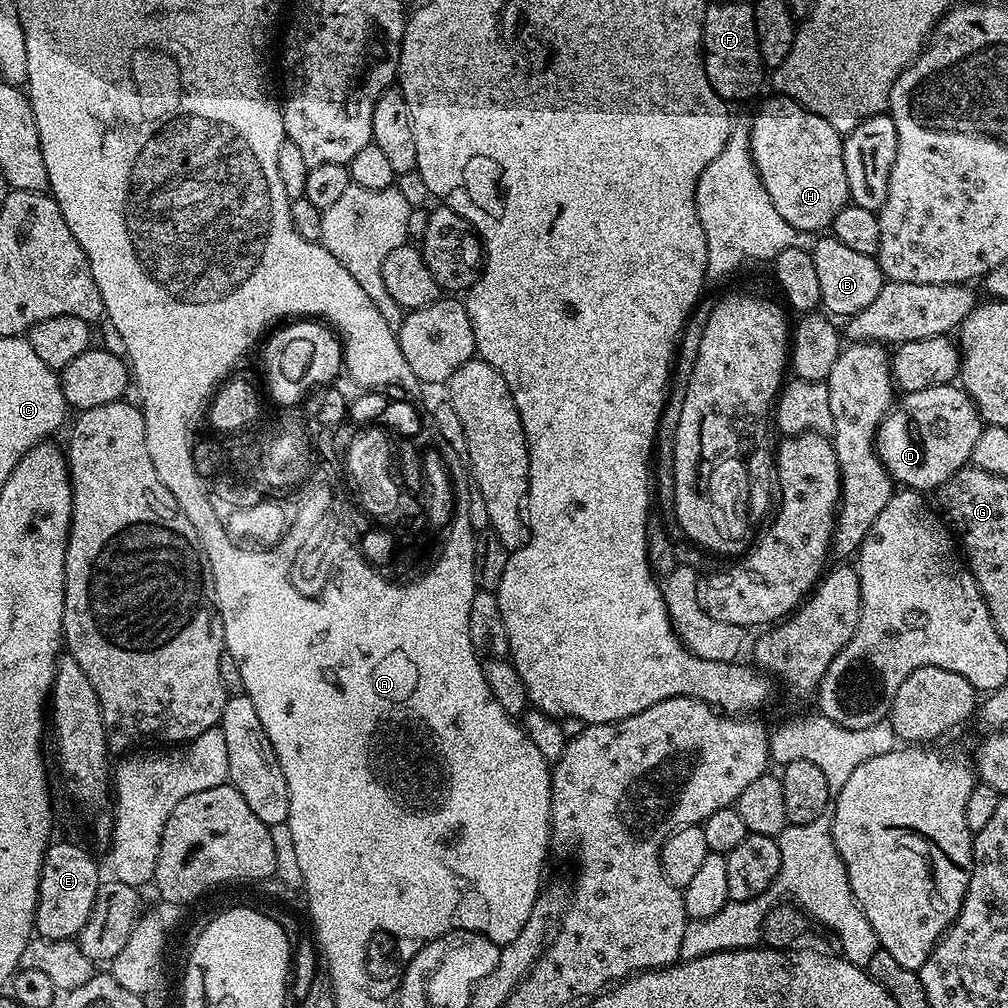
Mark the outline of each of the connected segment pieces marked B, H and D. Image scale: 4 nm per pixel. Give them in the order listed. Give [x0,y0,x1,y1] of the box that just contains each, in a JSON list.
[[811,234,886,318],[746,94,848,234],[876,383,982,490]]

